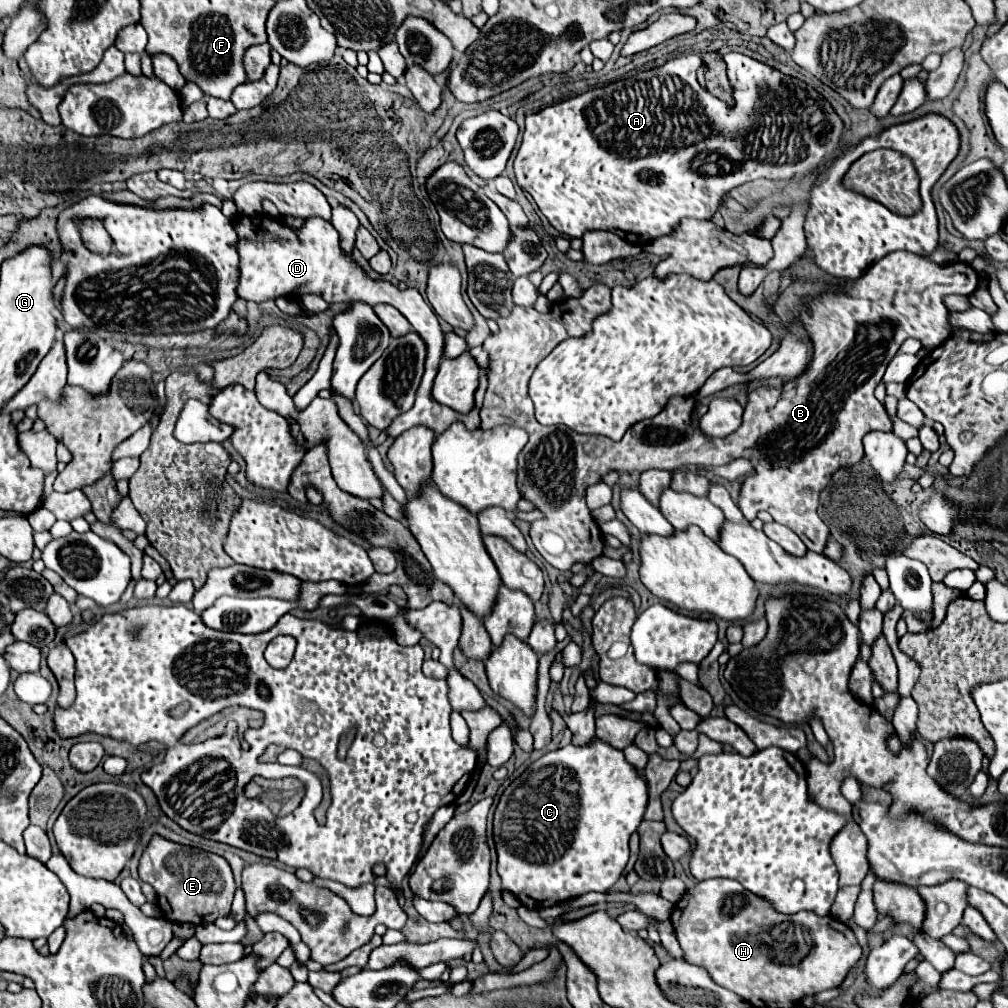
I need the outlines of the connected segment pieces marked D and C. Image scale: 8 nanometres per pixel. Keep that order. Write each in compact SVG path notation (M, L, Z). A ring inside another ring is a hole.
M237 217L233 221L233 227L239 235L239 259L241 259L241 281L239 281L239 297L245 301L267 301L277 297L301 297L303 293L315 293L323 297L327 303L345 303L345 301L363 301L371 307L385 303L395 309L399 309L405 319L413 325L415 333L421 335L425 347L427 347L427 359L425 359L425 375L421 379L421 385L415 395L415 405L393 419L393 423L385 429L387 437L397 437L411 425L425 425L433 429L437 435L443 433L453 421L463 421L469 430L480 427L479 407L473 407L467 415L459 415L453 409L437 403L431 397L431 385L437 375L439 363L443 359L443 347L445 347L445 333L439 325L437 313L431 309L431 305L421 297L417 289L399 289L383 279L373 279L365 275L359 265L349 257L341 255L339 247L339 233L337 229L323 219L307 219L301 229L291 229L281 223L281 219L271 217Z
M595 739L589 747L573 747L567 745L563 749L551 751L547 755L543 755L541 759L533 761L501 795L501 801L495 809L495 821L493 821L493 839L495 839L495 847L497 847L497 873L501 877L503 889L507 889L509 893L513 893L521 905L529 907L529 909L545 909L545 907L553 907L559 905L563 901L581 897L589 891L601 891L605 893L623 873L627 861L629 861L629 837L637 831L639 823L643 821L643 813L647 807L647 783L639 777L637 769L627 763L623 751L609 747L607 743L601 743L599 739Z

